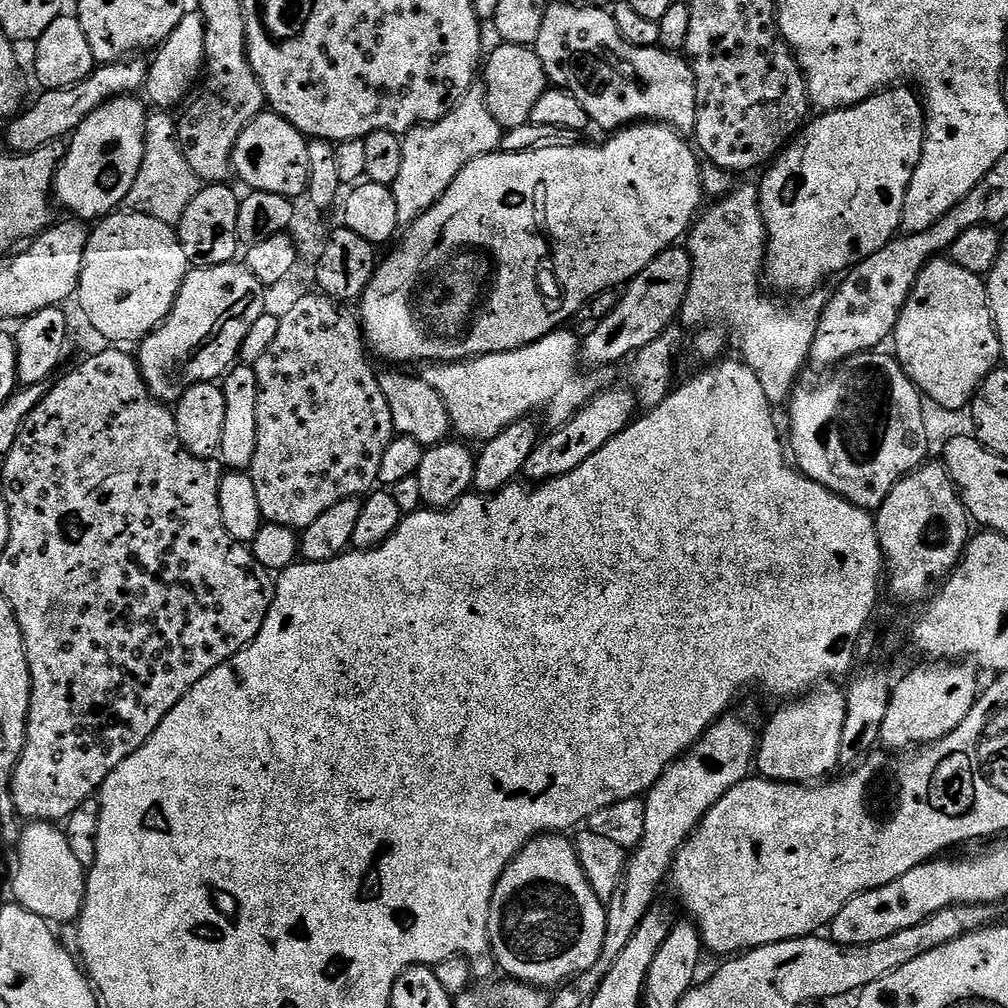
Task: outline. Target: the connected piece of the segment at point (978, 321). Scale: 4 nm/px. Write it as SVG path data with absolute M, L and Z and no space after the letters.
M951 258L929 260L928 265L920 272L896 323L895 340L894 355L904 367L904 373L912 379L912 383L929 401L955 414L961 411L959 408L967 409L971 405L984 379L1002 360L1000 339L988 305L985 281L981 277L970 274L970 270L955 264Z

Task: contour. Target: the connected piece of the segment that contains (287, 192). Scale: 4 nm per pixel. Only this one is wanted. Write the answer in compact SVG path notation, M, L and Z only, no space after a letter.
M265 110L254 117L242 130L232 151L232 167L235 175L254 192L282 194L289 198L303 197L310 178L309 137L302 135L293 124L278 113Z

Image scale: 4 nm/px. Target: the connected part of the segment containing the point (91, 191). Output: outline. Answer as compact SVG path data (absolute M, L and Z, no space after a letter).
M135 95L115 96L107 100L98 110L94 110L82 121L70 137L64 158L56 170L54 196L64 208L69 208L73 217L84 222L96 222L117 211L127 201L130 186L134 186L134 178L138 178L138 170L144 157L144 139L146 138L146 122L149 109L143 99Z

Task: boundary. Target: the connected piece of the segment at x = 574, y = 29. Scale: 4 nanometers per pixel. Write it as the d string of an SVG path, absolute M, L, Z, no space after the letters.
M582 2L549 3L546 18L542 18L542 30L538 30L534 47L549 81L555 87L564 88L570 94L574 94L574 98L582 102L589 121L593 125L605 128L605 133L611 134L637 122L666 124L681 134L695 133L698 90L692 65L679 52L668 52L659 46L643 48L626 42L608 8L591 8Z

